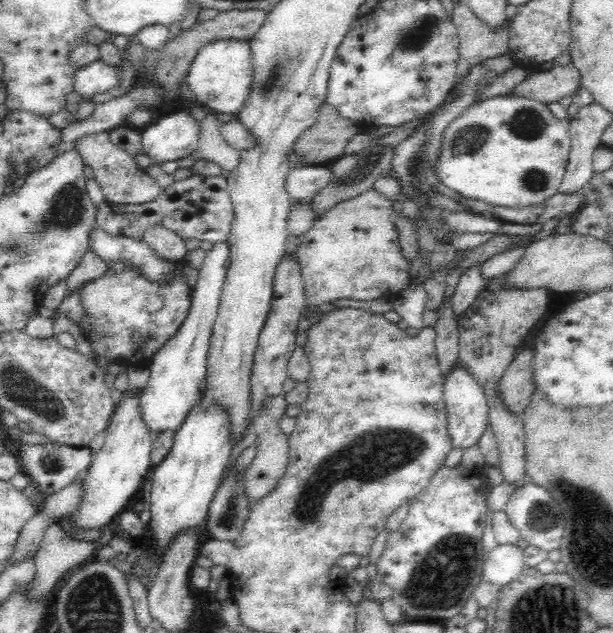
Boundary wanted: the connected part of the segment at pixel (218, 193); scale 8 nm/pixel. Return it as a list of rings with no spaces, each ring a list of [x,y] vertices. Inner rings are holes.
[[[195,174],[189,179],[174,180],[154,201],[137,205],[107,201],[99,203],[95,224],[111,236],[124,236],[135,240],[140,240],[150,230],[161,226],[184,242],[195,239],[217,244],[228,239],[233,223],[233,209],[227,181],[223,177]]]

